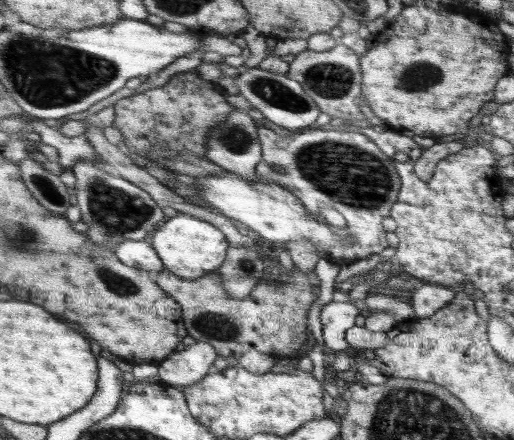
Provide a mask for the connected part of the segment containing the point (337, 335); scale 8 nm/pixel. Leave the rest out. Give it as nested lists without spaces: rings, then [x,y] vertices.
[[[332,301],[323,306],[320,319],[323,325],[323,340],[333,352],[340,350],[356,350],[347,340],[344,340],[345,333],[355,325],[355,319],[361,310],[355,306],[343,302]]]

